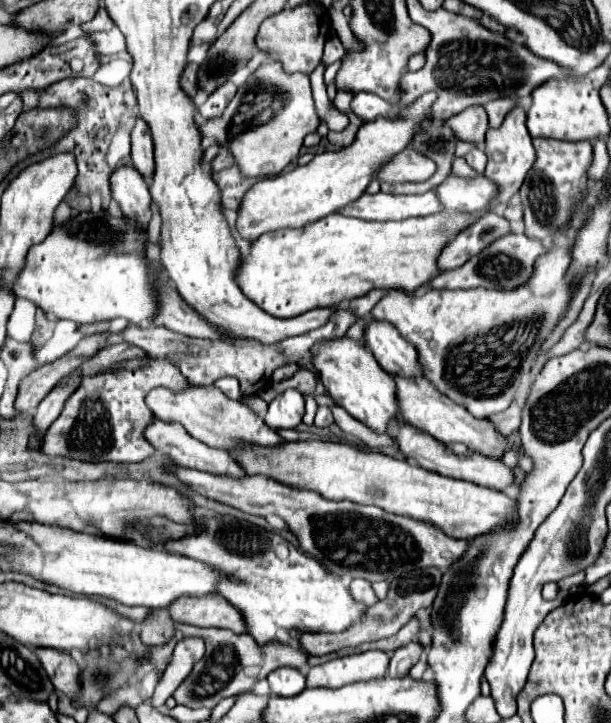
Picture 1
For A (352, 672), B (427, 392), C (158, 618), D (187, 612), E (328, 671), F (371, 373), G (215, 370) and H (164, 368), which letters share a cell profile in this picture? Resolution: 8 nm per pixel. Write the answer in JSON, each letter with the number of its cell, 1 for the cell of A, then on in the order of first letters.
{"A":1,"B":2,"C":3,"D":4,"E":1,"F":5,"G":6,"H":7}

